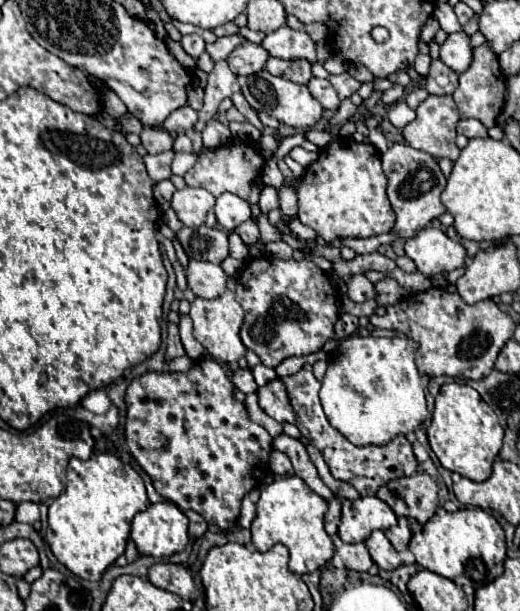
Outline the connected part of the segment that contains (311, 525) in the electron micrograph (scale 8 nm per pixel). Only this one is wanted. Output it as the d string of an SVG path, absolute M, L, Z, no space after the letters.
M282 478L272 484L260 486L260 500L256 502L256 518L252 522L252 542L256 550L266 552L274 544L284 544L290 550L290 570L294 574L308 574L322 568L334 556L334 544L324 530L326 500L308 488L298 478Z

